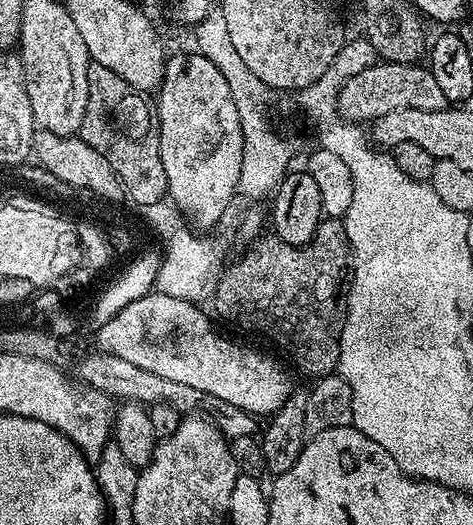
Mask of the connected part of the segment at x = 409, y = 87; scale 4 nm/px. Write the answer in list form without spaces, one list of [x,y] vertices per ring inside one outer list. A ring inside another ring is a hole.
[[[381,61],[359,75],[351,75],[337,95],[336,108],[344,120],[354,123],[372,123],[387,111],[414,109],[415,111],[439,111],[446,108],[443,90],[435,75],[424,64],[408,65],[394,61]],[[366,121],[366,122],[365,122]]]

